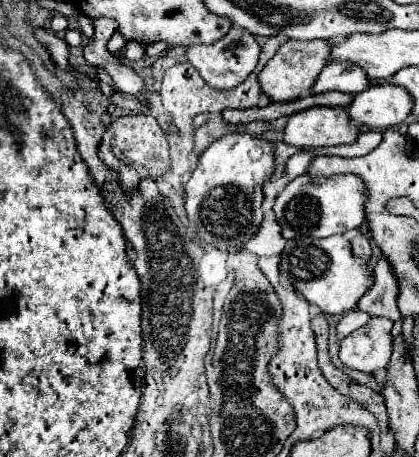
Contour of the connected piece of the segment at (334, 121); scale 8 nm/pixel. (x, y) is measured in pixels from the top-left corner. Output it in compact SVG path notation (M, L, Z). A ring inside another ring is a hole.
M310 107L290 115L282 131L282 141L298 149L310 149L354 143L356 135L358 129L342 107Z

